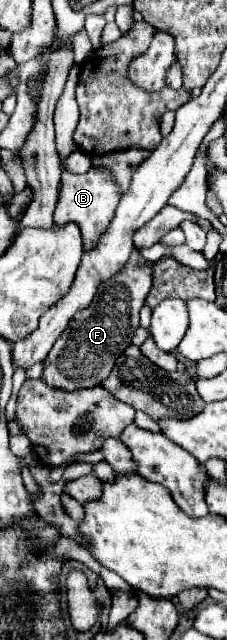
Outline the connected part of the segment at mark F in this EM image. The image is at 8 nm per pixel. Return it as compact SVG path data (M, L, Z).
M133 251L129 261L125 263L125 267L115 277L111 277L109 281L99 285L99 291L97 291L93 303L83 311L81 317L75 317L69 323L69 327L61 333L61 337L55 341L53 349L49 351L49 355L45 359L43 379L47 381L47 385L51 385L55 389L65 389L65 391L99 385L111 373L115 359L131 345L133 331L139 325L139 309L143 307L149 289L151 289L151 263L145 261L139 255L139 251Z

